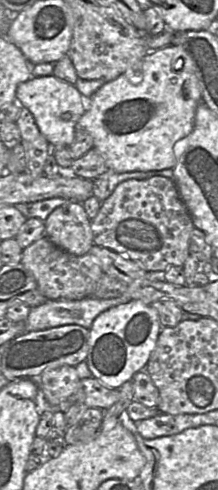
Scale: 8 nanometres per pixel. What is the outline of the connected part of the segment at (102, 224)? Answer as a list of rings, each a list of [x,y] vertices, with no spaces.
[[[159,175],[142,180],[129,179],[120,182],[113,192],[101,202],[96,217],[91,220],[95,245],[123,255],[151,273],[164,273],[170,266],[184,266],[190,256],[189,240],[193,228],[191,216],[181,200],[173,180]]]

